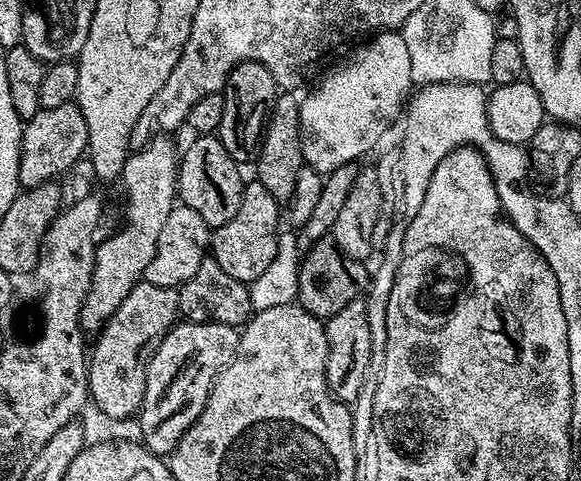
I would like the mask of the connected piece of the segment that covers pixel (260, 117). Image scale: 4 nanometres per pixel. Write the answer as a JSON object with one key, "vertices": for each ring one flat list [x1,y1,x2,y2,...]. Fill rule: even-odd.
{"vertices":[[257,61,238,63,227,75,222,97,221,125,217,132,221,145,229,149,229,157,233,157,235,163,254,164,259,157,259,147,263,144,263,131,267,128,269,109,277,98,273,73,269,73,269,69,265,69,265,65]]}

